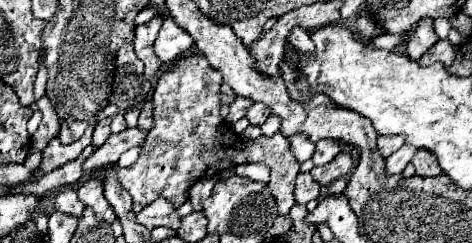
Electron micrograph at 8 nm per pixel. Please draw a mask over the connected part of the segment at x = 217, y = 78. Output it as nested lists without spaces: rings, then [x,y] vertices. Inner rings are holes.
[[[185,54],[181,56],[167,72],[163,72],[157,80],[157,86],[153,90],[153,128],[147,134],[147,140],[141,146],[139,158],[129,168],[119,168],[119,182],[123,188],[133,196],[133,202],[147,206],[155,198],[169,200],[175,208],[179,208],[189,198],[189,188],[201,180],[201,178],[213,178],[219,172],[237,166],[237,164],[251,164],[261,162],[271,168],[271,194],[277,200],[279,214],[289,214],[291,206],[295,204],[295,176],[299,172],[299,162],[295,160],[289,140],[283,134],[275,134],[271,138],[259,136],[255,140],[243,140],[240,135],[234,133],[232,128],[219,116],[221,100],[221,84],[223,76],[211,68],[207,58],[203,54]]]

